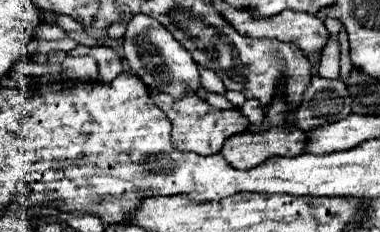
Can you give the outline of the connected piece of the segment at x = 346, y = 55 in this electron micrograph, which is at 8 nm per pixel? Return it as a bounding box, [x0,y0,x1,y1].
[338,26,353,86]

